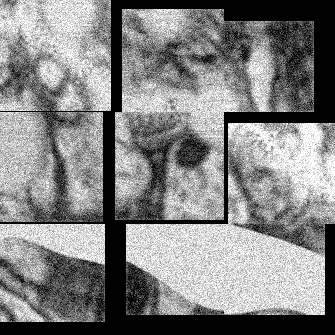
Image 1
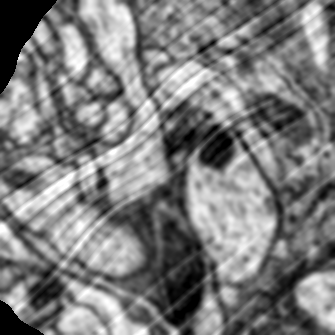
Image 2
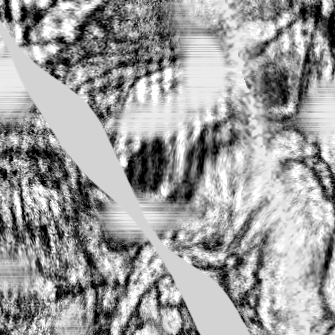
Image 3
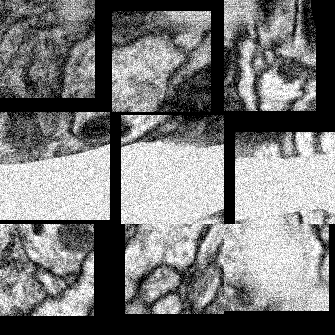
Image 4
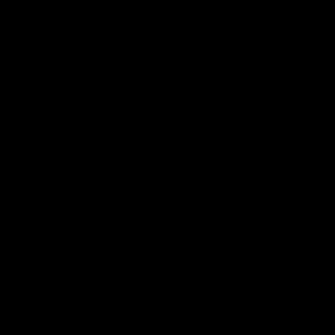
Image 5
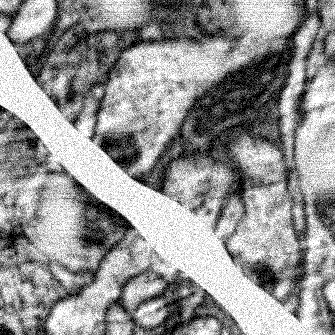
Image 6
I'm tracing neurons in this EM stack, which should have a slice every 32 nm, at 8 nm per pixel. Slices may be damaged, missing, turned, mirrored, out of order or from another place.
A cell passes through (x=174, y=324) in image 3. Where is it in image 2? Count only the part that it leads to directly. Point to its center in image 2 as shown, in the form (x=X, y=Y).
(x=89, y=114)

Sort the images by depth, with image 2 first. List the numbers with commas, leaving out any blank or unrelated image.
2, 6, 4, 1, 3

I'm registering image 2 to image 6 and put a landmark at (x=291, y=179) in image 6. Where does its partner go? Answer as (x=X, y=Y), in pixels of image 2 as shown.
(x=84, y=271)

